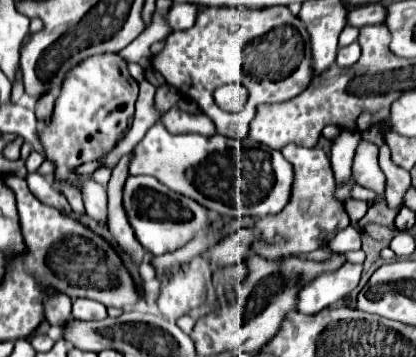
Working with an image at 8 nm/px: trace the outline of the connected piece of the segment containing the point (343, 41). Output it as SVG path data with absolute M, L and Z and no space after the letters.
M347 25L347 27L341 31L339 47L345 47L345 45L349 45L349 43L357 41L357 37L359 37L359 29L357 29L357 27L353 27L353 25Z

